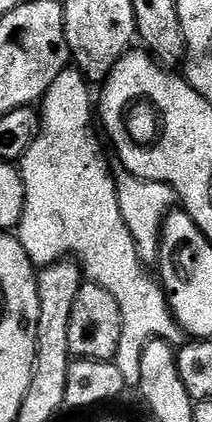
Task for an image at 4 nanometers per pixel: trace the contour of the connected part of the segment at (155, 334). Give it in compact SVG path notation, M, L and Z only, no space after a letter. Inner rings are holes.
M65 68L56 75L41 99L38 135L20 160L24 196L22 218L16 226L16 237L24 244L24 252L28 252L35 267L51 266L53 262L71 258L82 267L82 273L89 281L107 290L118 301L122 310L124 340L116 344L112 361L116 368L120 368L120 376L124 376L127 387L137 388L140 384L140 356L146 345L161 340L177 348L183 345L184 331L170 311L170 301L166 299L161 281L155 275L153 278L150 275L153 273L143 266L142 257L136 252L136 240L132 240L132 232L128 232L128 224L124 224L124 216L120 216L114 183L115 171L110 170L110 162L102 151L103 139L96 129L96 110L92 98L90 102L89 88L87 79L77 69Z

